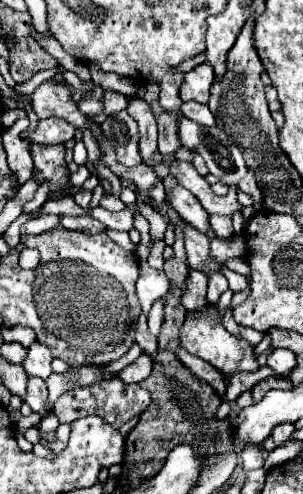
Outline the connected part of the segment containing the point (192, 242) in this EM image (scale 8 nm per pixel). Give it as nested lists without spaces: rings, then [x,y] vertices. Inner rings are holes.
[[[191,226],[185,228],[185,250],[187,250],[189,268],[199,270],[203,274],[213,274],[221,270],[221,264],[215,262],[209,254],[209,238],[199,234]]]

